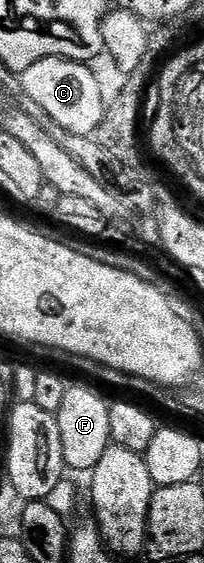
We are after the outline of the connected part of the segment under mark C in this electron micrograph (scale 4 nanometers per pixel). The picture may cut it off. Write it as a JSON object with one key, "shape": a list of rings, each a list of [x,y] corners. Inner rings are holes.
{"shape":[[[42,58],[25,72],[19,73],[22,89],[31,101],[38,102],[42,110],[62,128],[74,135],[91,137],[102,122],[106,95],[100,89],[96,76],[87,63],[62,58]]]}

